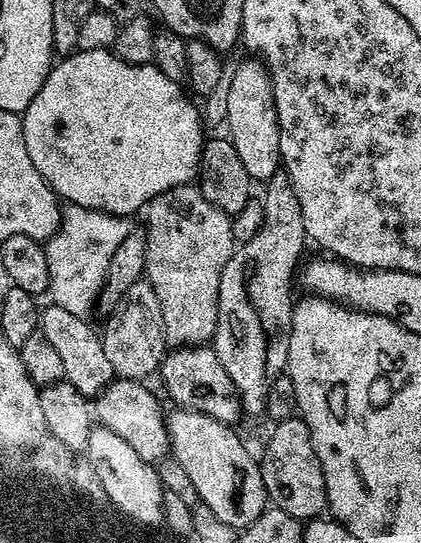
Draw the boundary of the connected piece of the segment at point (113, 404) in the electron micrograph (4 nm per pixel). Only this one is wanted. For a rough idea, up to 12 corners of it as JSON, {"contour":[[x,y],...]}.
{"contour":[[115,378],[92,416],[140,458],[167,459],[167,417],[140,380]]}

